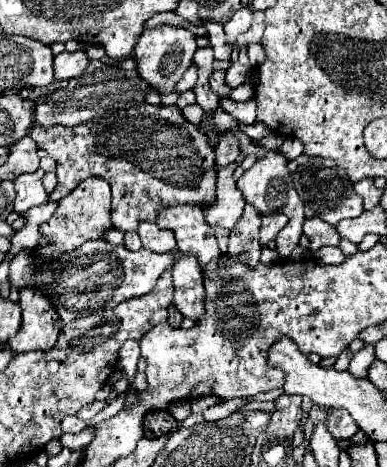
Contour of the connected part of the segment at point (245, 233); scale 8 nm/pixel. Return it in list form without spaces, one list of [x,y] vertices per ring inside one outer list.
[[[246,205],[240,221],[230,231],[228,237],[228,255],[230,261],[238,261],[242,265],[258,265],[260,263],[260,243],[258,243],[258,231],[260,231],[260,213]]]

